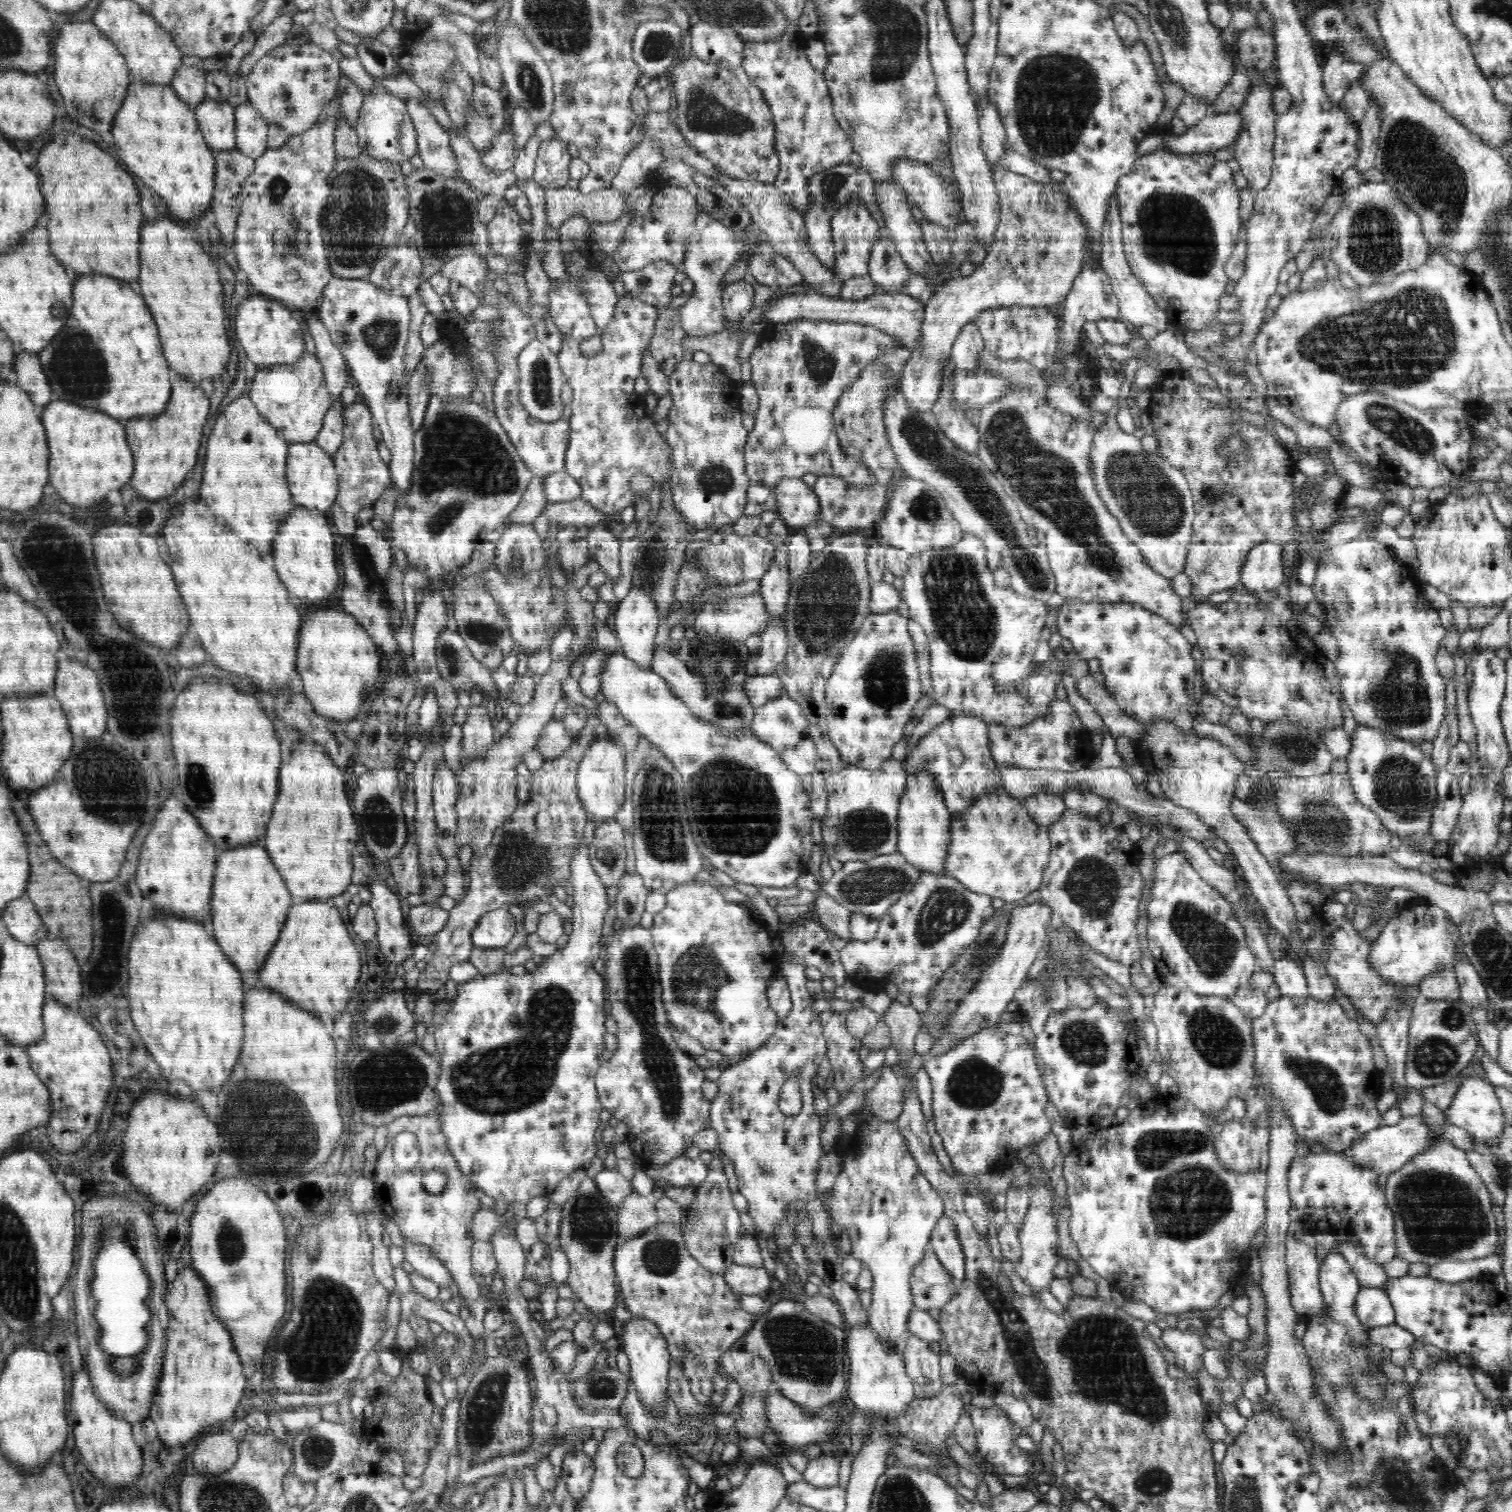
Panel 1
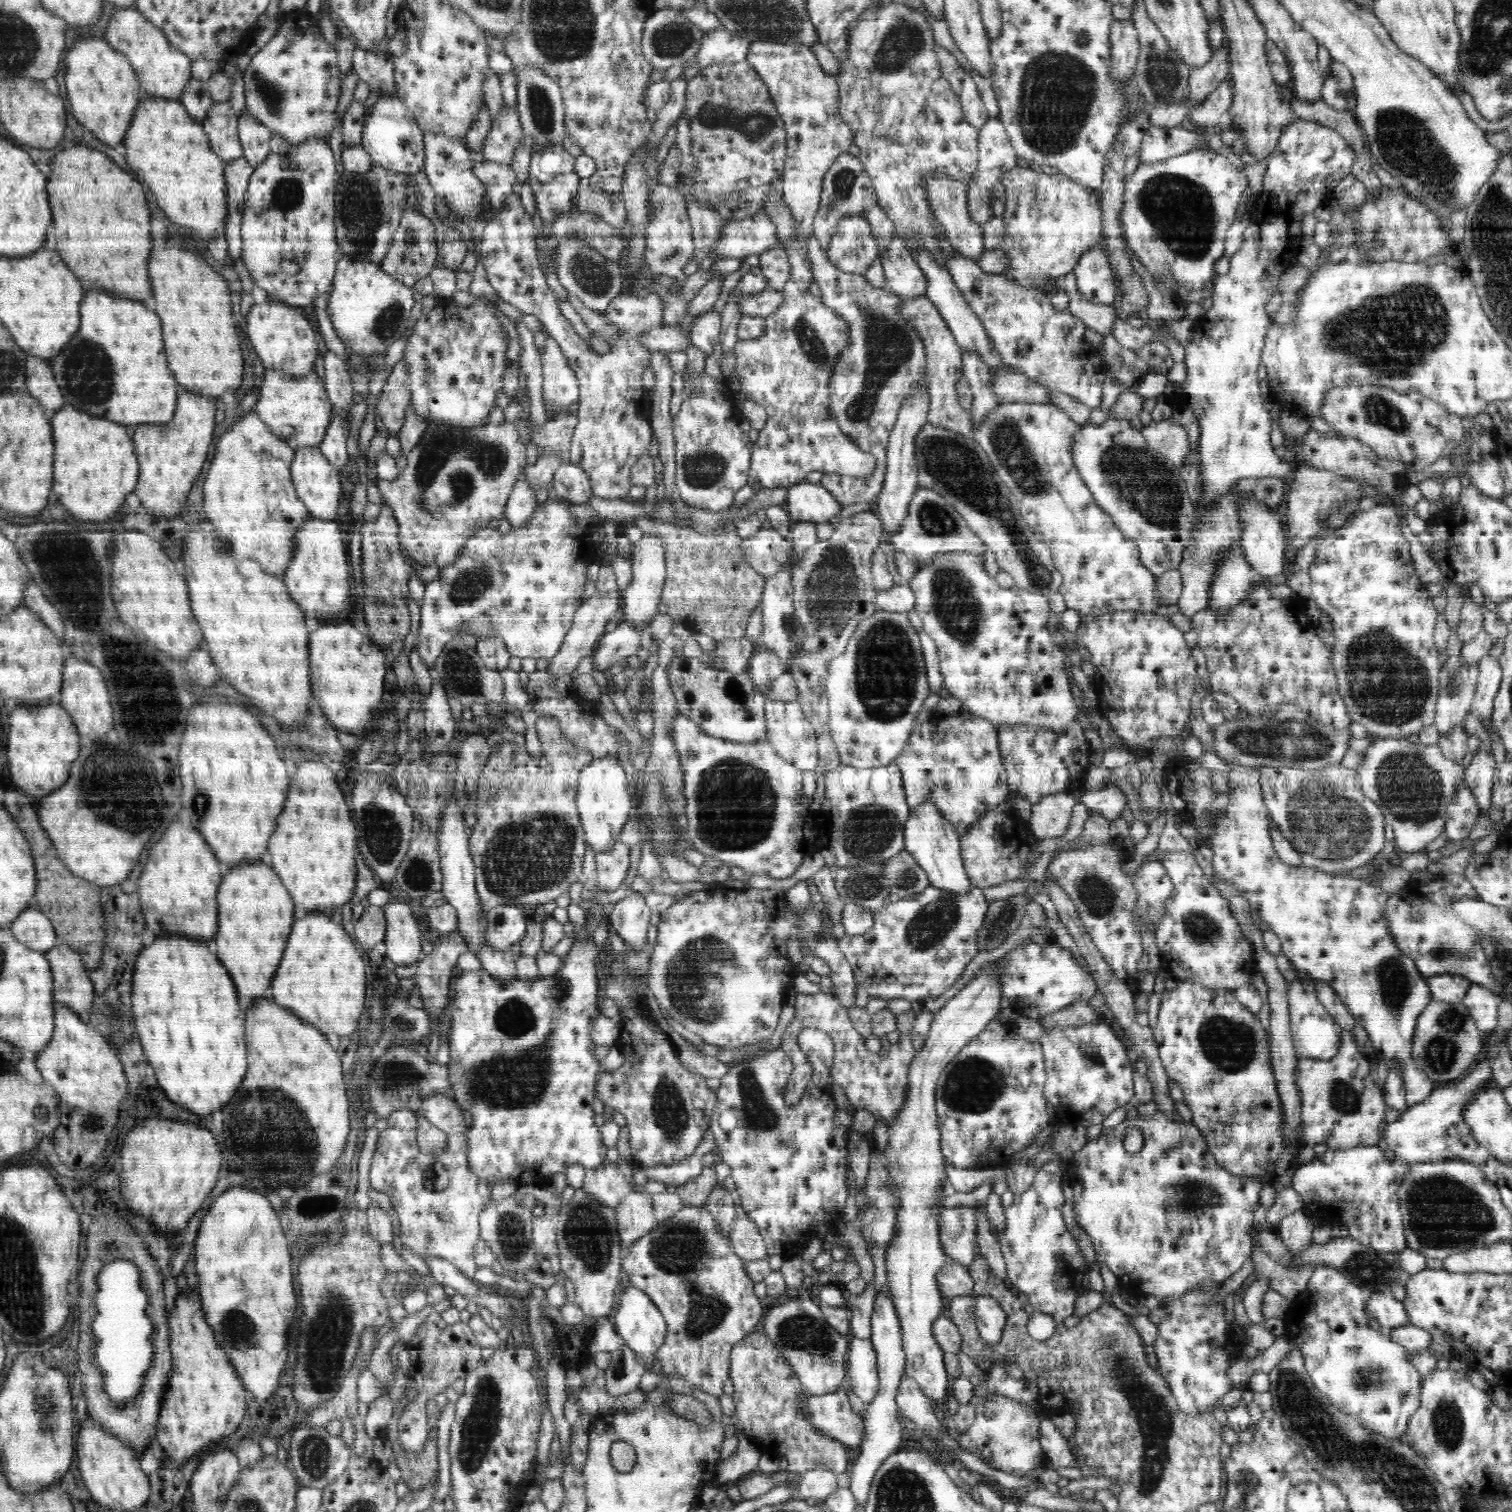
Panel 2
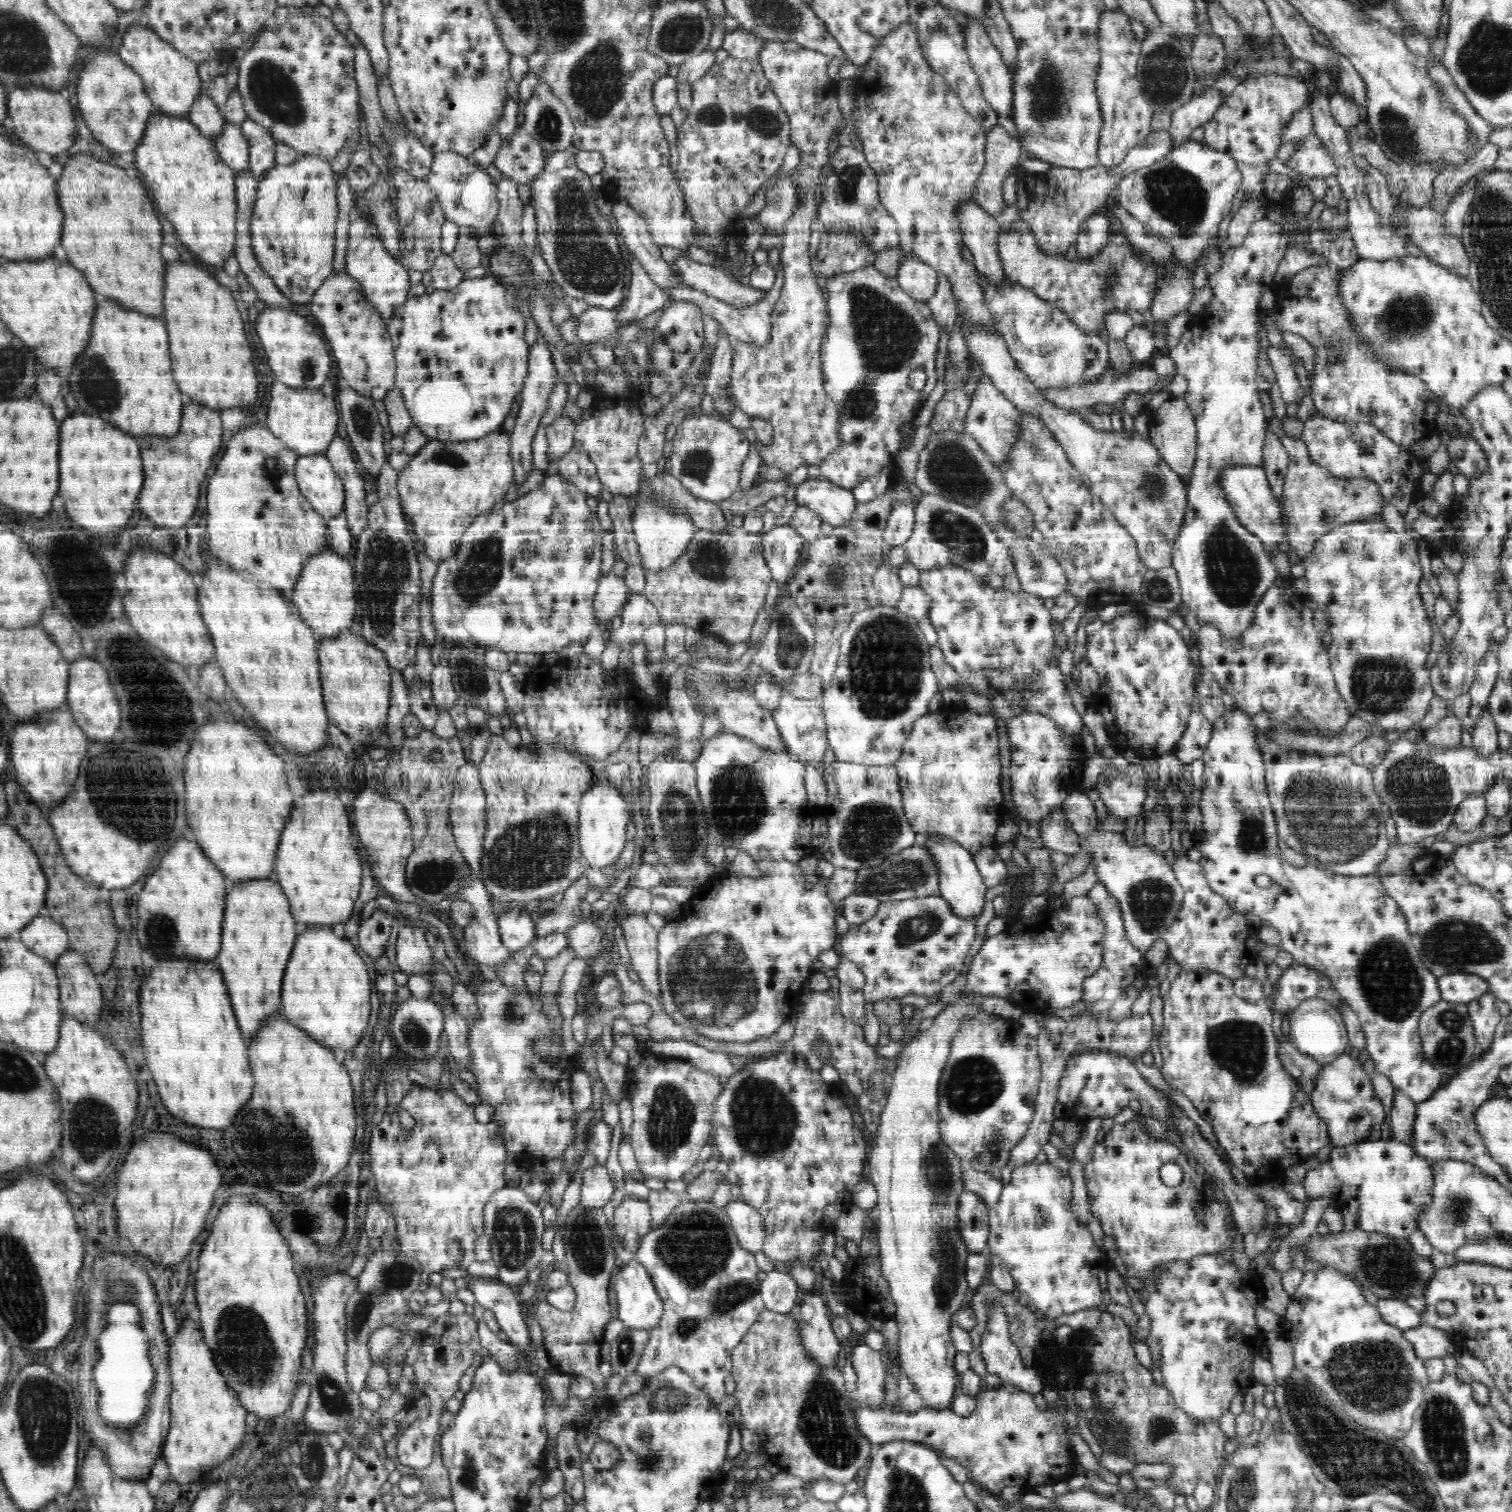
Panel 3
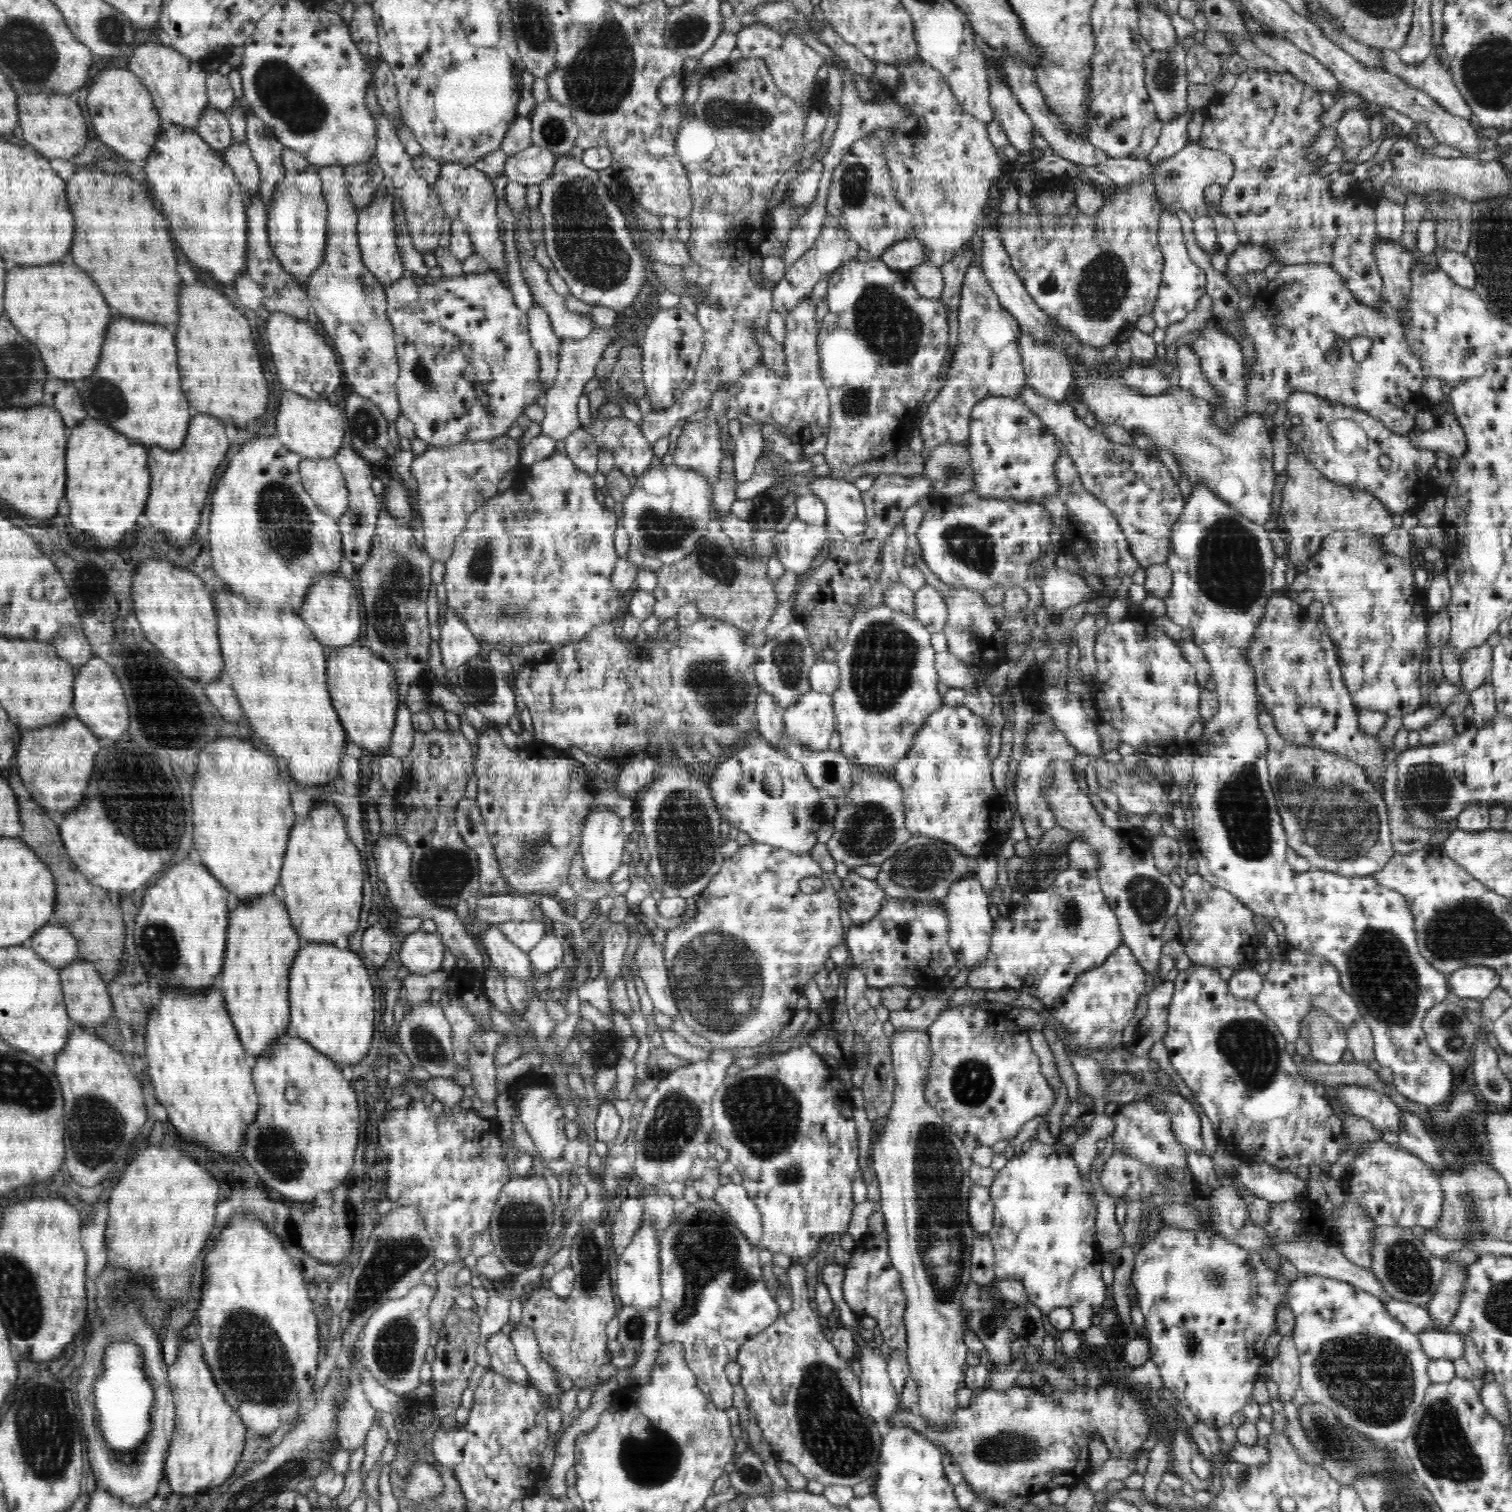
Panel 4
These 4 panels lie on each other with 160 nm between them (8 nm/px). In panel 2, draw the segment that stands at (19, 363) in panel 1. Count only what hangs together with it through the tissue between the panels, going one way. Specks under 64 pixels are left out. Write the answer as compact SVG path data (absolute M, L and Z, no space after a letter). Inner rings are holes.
M28 358L26 360L26 388L28 394L38 398L40 404L46 408L48 418L62 406L62 394L54 380L50 366L43 358Z

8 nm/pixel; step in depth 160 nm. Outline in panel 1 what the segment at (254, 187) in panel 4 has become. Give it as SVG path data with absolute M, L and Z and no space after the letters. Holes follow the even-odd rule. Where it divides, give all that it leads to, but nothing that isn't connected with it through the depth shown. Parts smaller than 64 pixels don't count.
M204 99L194 112L206 144L214 152L236 148L235 108L230 103Z

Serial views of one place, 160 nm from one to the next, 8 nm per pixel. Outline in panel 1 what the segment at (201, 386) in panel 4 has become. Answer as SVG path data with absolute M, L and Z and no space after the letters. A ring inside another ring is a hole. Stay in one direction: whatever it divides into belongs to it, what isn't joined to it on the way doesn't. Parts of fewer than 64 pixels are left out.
M156 218L146 222L140 232L140 278L138 284L142 290L145 303L148 304L158 332L162 340L162 350L168 360L168 366L174 368L178 374L184 374L188 380L198 382L204 378L213 380L232 373L232 346L224 327L224 298L222 284L218 277L218 269L210 255L202 250L202 245L196 240L196 231L192 226L180 226L173 218Z

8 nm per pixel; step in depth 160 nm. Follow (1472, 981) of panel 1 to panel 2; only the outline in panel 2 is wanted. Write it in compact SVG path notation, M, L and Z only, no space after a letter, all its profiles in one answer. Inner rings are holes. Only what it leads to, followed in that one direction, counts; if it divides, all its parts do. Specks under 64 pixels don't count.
M1472 983L1462 1001L1469 1009L1469 1014L1476 1022L1478 1029L1485 1035L1497 1030L1497 1013L1501 1002L1500 996L1476 983Z

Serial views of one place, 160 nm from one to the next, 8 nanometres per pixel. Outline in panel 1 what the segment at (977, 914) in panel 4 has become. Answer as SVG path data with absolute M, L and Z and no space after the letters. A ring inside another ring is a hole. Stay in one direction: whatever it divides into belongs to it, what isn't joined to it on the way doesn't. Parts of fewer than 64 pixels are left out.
M926 771L907 773L907 784L898 809L897 851L922 872L945 874L945 858L951 841L951 814L946 807L940 785Z

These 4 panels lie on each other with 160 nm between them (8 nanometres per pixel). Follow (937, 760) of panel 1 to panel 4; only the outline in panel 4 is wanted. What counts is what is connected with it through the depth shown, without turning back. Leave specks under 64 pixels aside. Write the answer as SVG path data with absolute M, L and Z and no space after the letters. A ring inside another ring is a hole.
M943 704L938 710L935 710L931 715L926 717L923 727L915 734L915 737L914 744L912 744L912 750L910 750L908 755L903 759L896 762L895 769L893 770L896 780L900 783L900 786L904 791L903 807L905 810L905 825L907 826L907 829L913 835L929 836L930 838L936 838L942 842L949 842L964 856L969 856L969 858L976 858L977 856L986 853L997 840L999 833L998 816L996 816L997 812L992 807L994 798L999 795L996 793L994 783L992 783L992 760L988 758L988 748L990 748L991 737L990 729L984 725L984 718L972 713L972 710L968 709L963 704L958 706Z

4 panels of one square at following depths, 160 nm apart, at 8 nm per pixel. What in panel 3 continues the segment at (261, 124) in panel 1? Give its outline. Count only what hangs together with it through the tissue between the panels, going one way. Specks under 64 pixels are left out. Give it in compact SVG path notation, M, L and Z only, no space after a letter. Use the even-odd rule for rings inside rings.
M244 120L241 124L243 135L248 139L249 163L252 174L258 180L263 179L263 174L274 168L276 162L276 143L268 129L252 120Z

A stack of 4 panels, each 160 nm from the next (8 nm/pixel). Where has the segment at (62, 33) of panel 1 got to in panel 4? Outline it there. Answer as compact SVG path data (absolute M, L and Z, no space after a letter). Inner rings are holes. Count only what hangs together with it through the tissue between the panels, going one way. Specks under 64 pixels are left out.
M104 68L92 79L85 103L96 136L129 161L143 162L162 130L158 110L148 89L128 68Z

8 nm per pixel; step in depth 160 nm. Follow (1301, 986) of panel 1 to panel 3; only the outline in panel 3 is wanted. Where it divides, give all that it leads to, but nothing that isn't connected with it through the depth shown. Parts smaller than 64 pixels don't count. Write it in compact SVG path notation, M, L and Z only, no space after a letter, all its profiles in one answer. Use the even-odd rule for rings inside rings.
M1323 999L1304 1000L1289 1016L1289 1039L1298 1052L1311 1056L1316 1062L1326 1065L1340 1055L1349 1052L1349 1038L1342 1015Z

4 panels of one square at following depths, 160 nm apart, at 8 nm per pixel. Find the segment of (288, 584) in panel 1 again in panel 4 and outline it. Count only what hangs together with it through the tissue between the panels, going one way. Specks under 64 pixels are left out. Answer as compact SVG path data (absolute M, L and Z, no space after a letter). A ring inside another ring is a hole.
M339 572L331 577L318 577L308 589L298 615L326 648L354 645L360 638L360 602L357 595L352 582Z

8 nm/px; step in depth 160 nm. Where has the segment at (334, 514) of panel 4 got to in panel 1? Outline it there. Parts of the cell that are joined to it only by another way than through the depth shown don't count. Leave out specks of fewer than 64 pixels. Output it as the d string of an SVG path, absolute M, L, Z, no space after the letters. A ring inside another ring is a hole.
M315 442L290 443L286 477L294 504L323 513L331 508L339 492L339 476L331 456Z

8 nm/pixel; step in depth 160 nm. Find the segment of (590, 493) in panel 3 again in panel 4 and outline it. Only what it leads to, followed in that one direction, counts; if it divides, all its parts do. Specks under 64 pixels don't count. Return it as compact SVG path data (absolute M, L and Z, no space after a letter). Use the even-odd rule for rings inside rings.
M584 427L572 430L561 447L578 471L594 477L594 473L597 472L599 448Z

